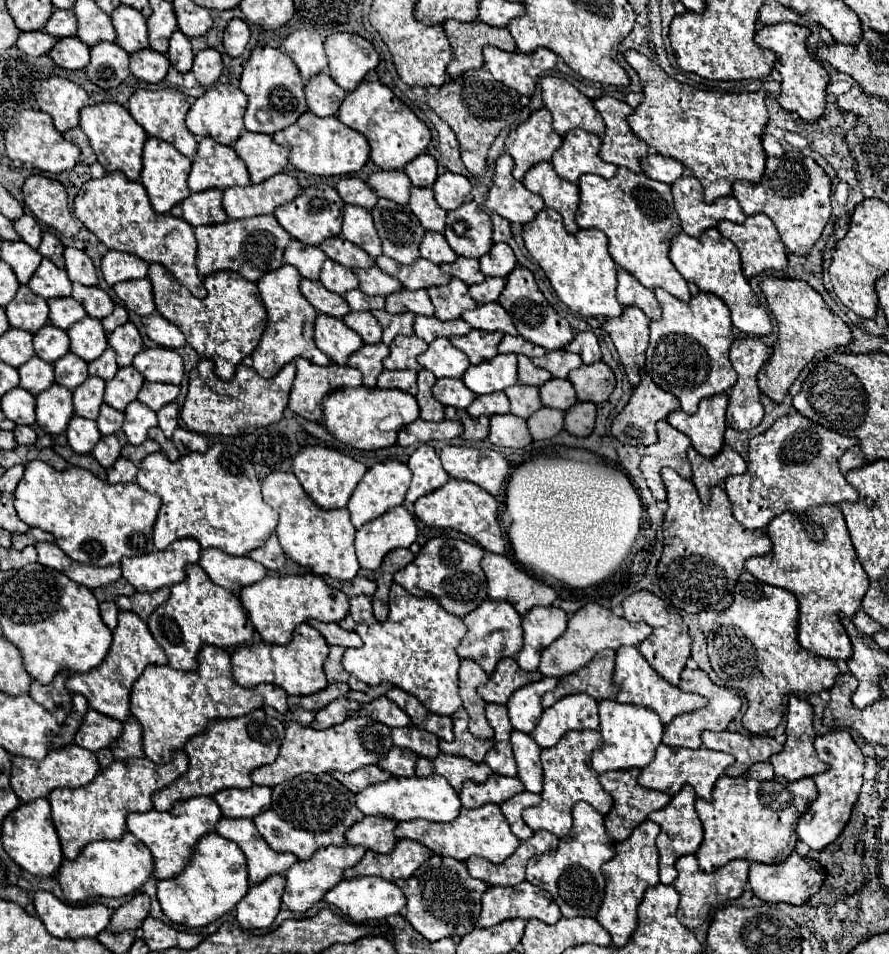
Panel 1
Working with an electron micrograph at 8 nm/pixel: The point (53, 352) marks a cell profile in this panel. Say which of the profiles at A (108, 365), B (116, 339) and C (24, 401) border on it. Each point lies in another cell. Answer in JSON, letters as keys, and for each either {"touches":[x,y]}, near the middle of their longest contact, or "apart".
{"A":"apart","B":"apart","C":"apart"}

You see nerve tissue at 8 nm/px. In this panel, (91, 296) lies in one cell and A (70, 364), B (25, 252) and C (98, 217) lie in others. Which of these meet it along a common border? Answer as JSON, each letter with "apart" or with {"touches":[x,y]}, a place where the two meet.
{"A":"apart","B":"apart","C":"apart"}

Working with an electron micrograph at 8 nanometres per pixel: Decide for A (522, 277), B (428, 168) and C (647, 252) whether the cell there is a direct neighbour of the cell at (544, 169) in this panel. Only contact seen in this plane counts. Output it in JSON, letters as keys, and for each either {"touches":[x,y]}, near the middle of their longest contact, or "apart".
{"A":"apart","B":"apart","C":{"touches":[577,208]}}

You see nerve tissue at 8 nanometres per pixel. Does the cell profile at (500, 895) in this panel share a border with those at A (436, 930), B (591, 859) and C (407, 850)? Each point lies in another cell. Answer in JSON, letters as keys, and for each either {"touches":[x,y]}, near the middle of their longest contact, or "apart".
{"A":{"touches":[481,905]},"B":{"touches":[547,895]},"C":"apart"}

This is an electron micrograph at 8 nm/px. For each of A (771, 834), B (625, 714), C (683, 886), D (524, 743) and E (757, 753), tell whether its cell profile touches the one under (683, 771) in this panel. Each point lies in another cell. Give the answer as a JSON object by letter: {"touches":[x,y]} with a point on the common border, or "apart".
{"A":{"touches":[712,789]},"B":{"touches":[653,756]},"C":"apart","D":"apart","E":{"touches":[724,752]}}

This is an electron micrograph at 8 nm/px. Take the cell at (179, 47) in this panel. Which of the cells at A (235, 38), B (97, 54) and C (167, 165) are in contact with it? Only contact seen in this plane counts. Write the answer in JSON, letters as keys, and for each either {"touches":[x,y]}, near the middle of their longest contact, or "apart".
{"A":"apart","B":"apart","C":"apart"}

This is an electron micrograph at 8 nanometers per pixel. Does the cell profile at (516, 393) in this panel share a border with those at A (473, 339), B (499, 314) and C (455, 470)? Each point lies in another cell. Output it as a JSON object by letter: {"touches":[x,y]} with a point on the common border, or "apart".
{"A":"apart","B":"apart","C":"apart"}

